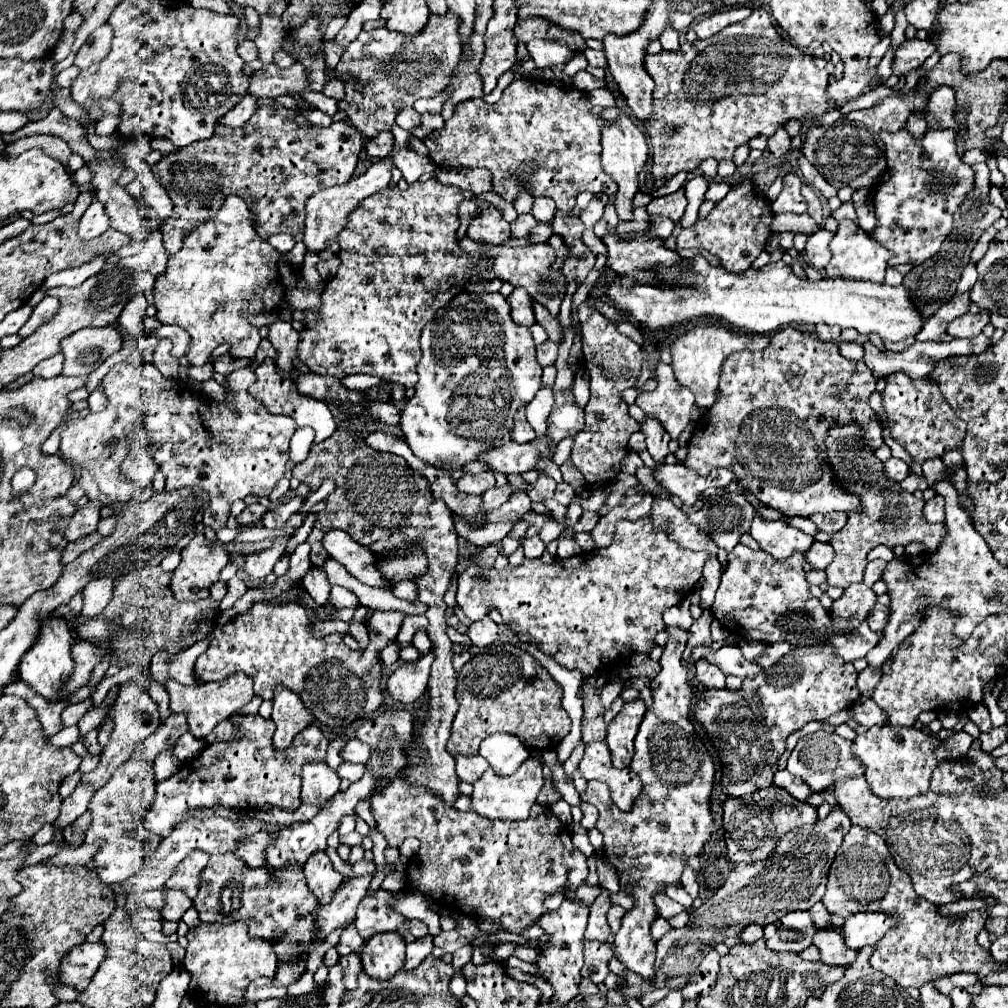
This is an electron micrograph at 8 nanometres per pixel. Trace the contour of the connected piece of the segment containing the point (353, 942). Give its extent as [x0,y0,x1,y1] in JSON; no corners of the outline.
[340,925,364,953]

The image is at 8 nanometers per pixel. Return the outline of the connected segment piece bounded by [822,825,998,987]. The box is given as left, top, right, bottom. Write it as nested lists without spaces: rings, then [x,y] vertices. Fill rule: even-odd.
[[[854,825],[846,833],[844,843],[838,849],[836,859],[834,859],[834,863],[830,867],[828,887],[826,887],[826,893],[822,897],[822,903],[828,909],[828,913],[844,919],[861,912],[862,909],[870,912],[888,913],[888,915],[896,913],[894,915],[897,918],[896,925],[874,945],[874,953],[870,955],[872,969],[882,971],[884,975],[892,977],[900,987],[922,987],[922,985],[930,983],[932,979],[938,979],[942,975],[952,975],[952,973],[976,973],[978,977],[984,977],[984,975],[996,971],[996,963],[992,961],[990,953],[984,951],[976,943],[976,935],[978,933],[974,933],[974,925],[984,925],[986,923],[988,909],[992,909],[998,903],[996,899],[992,899],[986,893],[974,893],[972,899],[982,901],[984,903],[982,909],[968,911],[968,913],[962,913],[962,915],[940,915],[936,905],[932,905],[926,899],[924,899],[924,903],[920,903],[920,899],[922,899],[920,895],[916,897],[916,901],[914,901],[914,897],[916,897],[916,893],[912,889],[910,877],[902,869],[896,867],[894,859],[888,853],[888,847],[886,847],[884,839],[880,835],[876,835],[874,831],[870,831],[870,829]]]

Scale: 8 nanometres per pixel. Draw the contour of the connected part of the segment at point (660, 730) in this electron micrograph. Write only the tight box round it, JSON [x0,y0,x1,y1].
[580,627,716,981]

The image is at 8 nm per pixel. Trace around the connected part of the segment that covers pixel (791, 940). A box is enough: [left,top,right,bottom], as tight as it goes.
[764,911,818,953]

